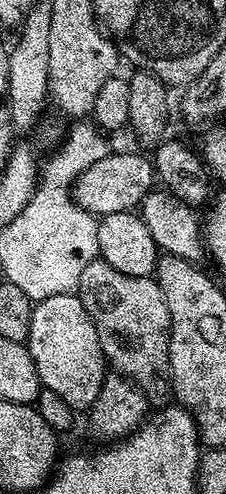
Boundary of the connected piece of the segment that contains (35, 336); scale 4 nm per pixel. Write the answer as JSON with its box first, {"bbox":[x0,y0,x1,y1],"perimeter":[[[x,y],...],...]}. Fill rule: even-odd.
{"bbox":[27,294,107,408],"perimeter":[[[80,294],[40,300],[33,308],[27,346],[44,390],[59,393],[59,397],[63,397],[63,401],[67,401],[71,408],[92,407],[99,397],[99,389],[103,389],[107,364],[99,345],[99,333],[83,305]]]}

